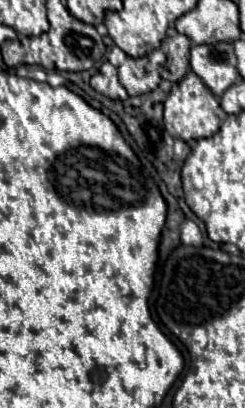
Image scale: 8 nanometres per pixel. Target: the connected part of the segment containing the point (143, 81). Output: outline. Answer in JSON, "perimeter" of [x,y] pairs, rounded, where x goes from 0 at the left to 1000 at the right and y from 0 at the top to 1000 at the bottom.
{"perimeter":[[[653,120],[563,145],[514,140],[514,150],[482,164],[482,194],[522,223],[522,233],[612,228],[661,199],[653,179],[669,169],[669,154],[678,154],[678,140]]]}

